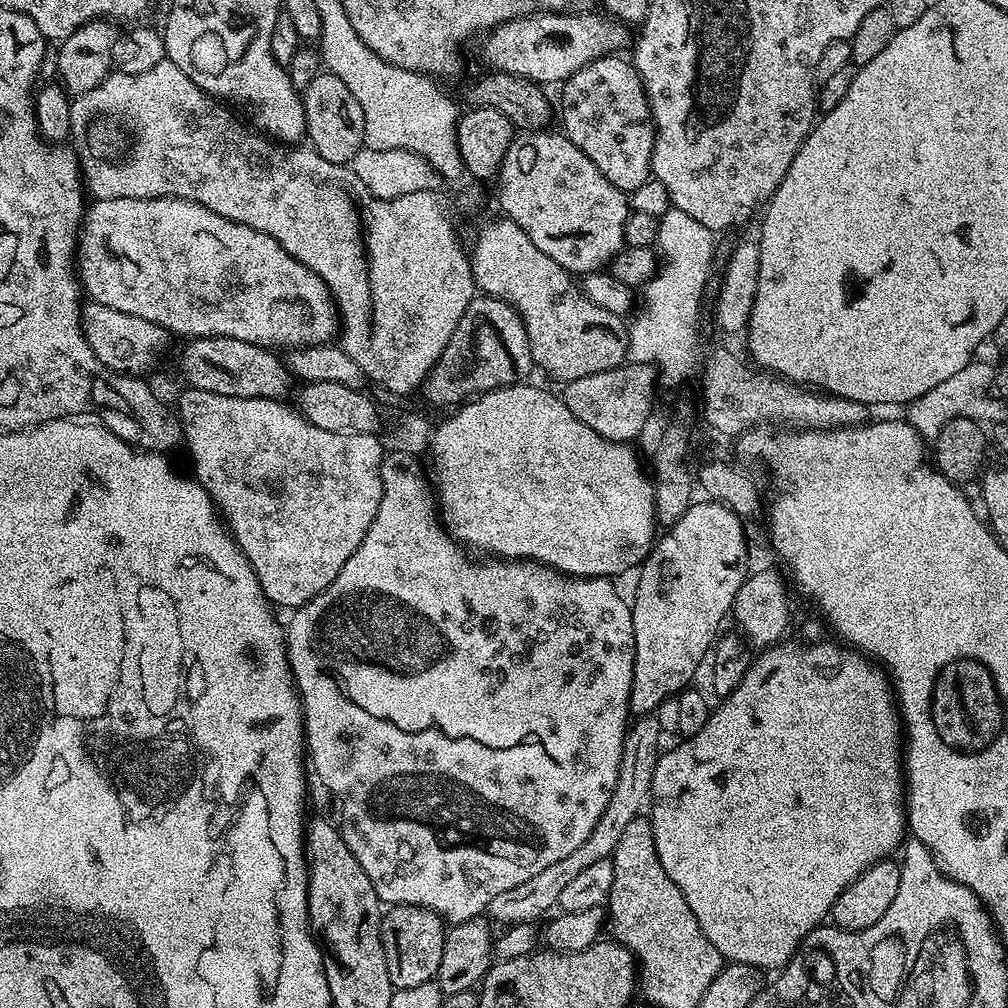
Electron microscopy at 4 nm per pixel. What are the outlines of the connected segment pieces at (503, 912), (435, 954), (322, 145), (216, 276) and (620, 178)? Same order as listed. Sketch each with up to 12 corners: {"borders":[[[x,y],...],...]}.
{"borders":[[[655,715],[624,739],[614,794],[578,850],[494,894],[486,912],[509,926],[539,921],[593,862],[612,859],[652,795],[662,751]],[[393,904],[378,923],[393,989],[422,986],[442,962],[446,922]],[[321,70],[302,90],[306,140],[351,165],[365,147],[358,98]],[[173,196],[93,199],[87,299],[183,338],[341,328],[270,234]],[[603,56],[563,81],[562,135],[625,194],[656,130],[636,67]]]}

